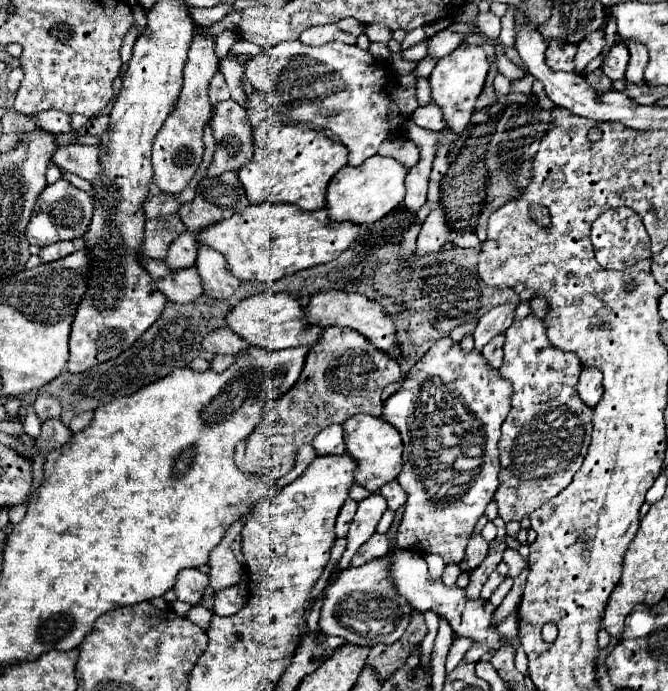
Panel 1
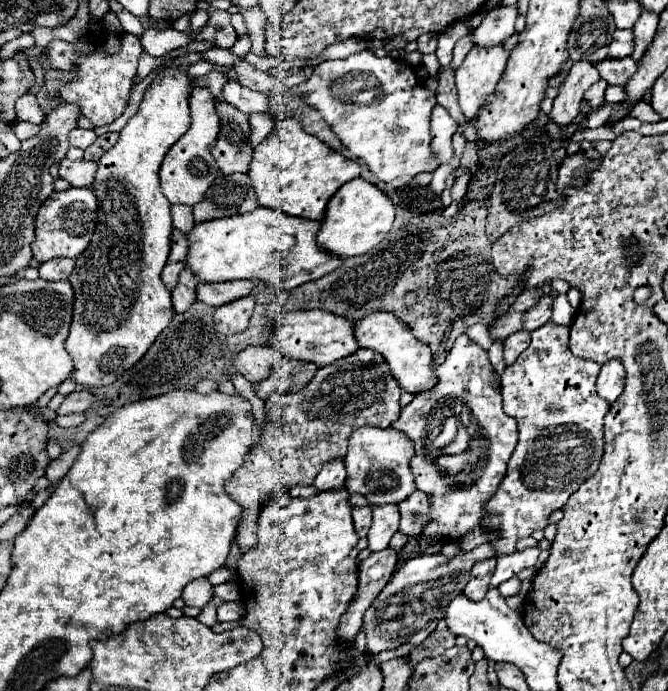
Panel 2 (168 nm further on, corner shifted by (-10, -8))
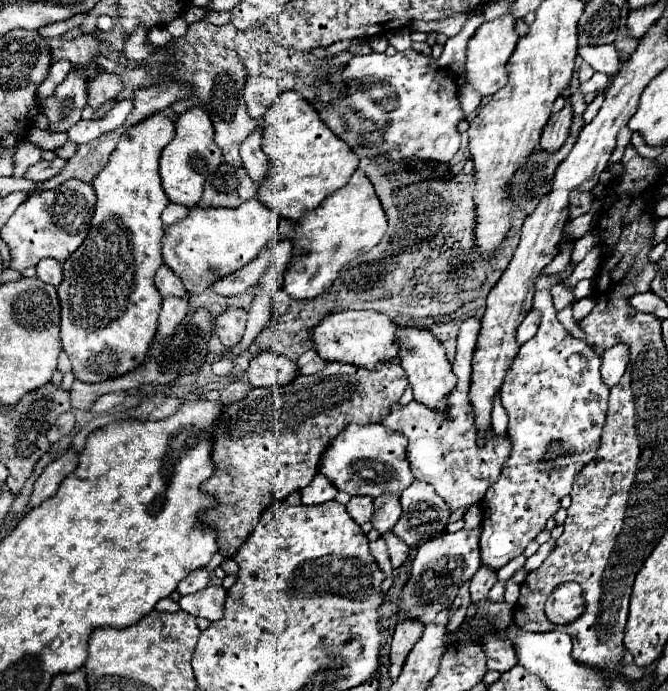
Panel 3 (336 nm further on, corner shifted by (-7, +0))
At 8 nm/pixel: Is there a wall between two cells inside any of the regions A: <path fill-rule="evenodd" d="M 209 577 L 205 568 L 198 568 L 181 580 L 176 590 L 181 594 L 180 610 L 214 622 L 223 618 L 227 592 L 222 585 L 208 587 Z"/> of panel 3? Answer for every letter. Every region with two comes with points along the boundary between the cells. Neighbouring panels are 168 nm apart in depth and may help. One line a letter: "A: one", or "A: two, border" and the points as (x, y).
A: two, border (208, 587), (203, 587), (181, 596)

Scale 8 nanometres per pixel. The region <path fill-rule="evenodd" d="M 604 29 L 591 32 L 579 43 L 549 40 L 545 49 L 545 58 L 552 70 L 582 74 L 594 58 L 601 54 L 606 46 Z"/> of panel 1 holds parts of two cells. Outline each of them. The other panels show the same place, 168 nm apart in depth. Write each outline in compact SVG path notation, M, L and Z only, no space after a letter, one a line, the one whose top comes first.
M604 29L596 30L585 36L582 40L579 40L579 43L577 43L578 50L576 51L576 55L573 56L574 73L581 75L586 66L598 54L601 54L603 48L606 46L604 33Z
M549 40L545 58L552 70L574 72L573 56L578 50L577 43Z

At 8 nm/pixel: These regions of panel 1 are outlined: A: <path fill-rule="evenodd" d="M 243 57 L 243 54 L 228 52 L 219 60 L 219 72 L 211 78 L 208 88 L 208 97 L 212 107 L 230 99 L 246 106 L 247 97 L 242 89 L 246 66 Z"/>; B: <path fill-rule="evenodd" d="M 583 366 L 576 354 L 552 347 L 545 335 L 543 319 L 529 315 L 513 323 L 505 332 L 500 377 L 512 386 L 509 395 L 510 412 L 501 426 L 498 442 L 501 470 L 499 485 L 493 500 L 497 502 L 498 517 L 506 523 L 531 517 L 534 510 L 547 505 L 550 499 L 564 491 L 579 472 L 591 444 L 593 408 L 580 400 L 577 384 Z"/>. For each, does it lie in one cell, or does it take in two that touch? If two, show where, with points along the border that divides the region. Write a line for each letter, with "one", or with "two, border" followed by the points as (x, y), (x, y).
A: two, border (219, 70), (227, 84), (231, 98)
B: one

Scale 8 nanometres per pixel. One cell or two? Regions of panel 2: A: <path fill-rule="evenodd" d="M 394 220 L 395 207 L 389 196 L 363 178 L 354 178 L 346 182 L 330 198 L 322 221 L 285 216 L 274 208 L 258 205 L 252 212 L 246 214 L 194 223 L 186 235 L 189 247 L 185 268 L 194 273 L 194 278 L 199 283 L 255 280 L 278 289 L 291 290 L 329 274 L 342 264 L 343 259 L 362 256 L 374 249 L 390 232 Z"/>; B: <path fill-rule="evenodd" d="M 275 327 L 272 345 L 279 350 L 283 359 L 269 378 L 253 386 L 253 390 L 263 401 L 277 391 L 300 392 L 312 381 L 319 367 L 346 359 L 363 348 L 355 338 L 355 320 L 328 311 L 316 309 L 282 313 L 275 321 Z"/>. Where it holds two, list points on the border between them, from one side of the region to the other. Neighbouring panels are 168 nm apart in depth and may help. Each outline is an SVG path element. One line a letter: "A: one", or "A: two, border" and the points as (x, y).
A: two, border (321, 221), (315, 238), (316, 243), (321, 249), (338, 255), (342, 259)
B: two, border (283, 359), (295, 358), (312, 361), (318, 367)

